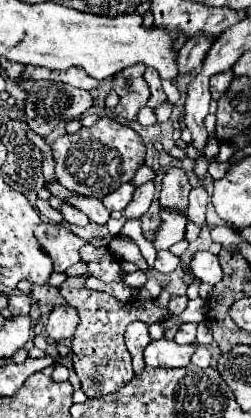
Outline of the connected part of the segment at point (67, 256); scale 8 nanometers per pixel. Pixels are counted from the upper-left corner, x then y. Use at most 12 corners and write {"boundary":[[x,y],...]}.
{"boundary":[[42,219],[34,237],[64,273],[80,261],[84,239]]}

